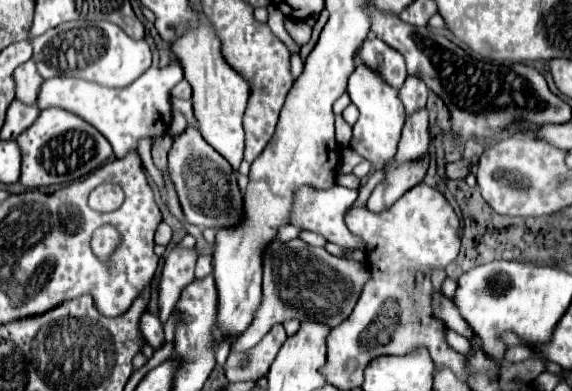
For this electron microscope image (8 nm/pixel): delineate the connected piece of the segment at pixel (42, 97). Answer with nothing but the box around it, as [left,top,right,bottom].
[36,62,184,158]

